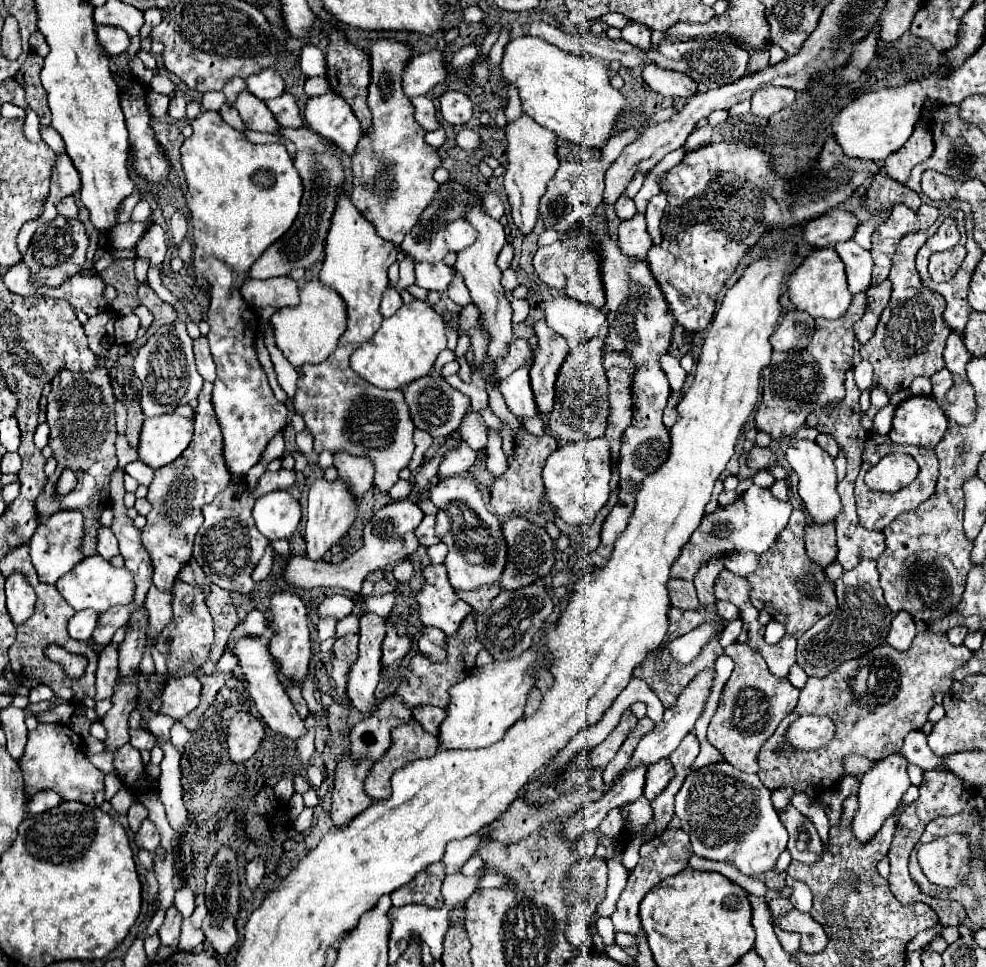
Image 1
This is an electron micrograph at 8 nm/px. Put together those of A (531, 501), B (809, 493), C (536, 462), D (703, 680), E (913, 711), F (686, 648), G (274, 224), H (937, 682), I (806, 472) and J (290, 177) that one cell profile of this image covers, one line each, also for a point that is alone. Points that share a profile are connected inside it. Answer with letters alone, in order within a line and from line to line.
A C
B I
D
E H
F
G J

